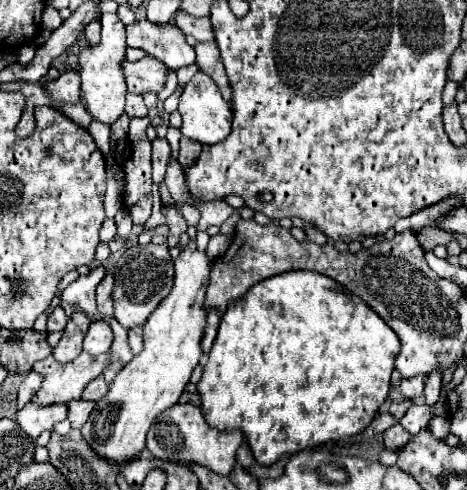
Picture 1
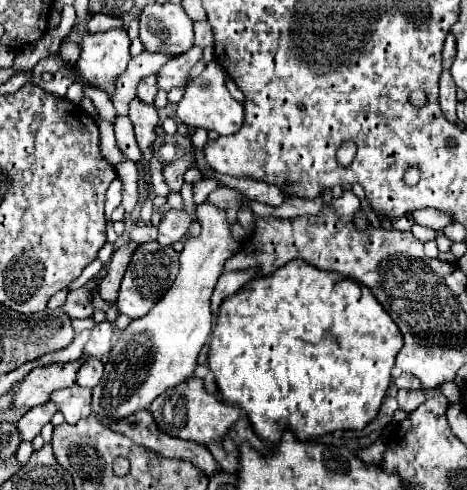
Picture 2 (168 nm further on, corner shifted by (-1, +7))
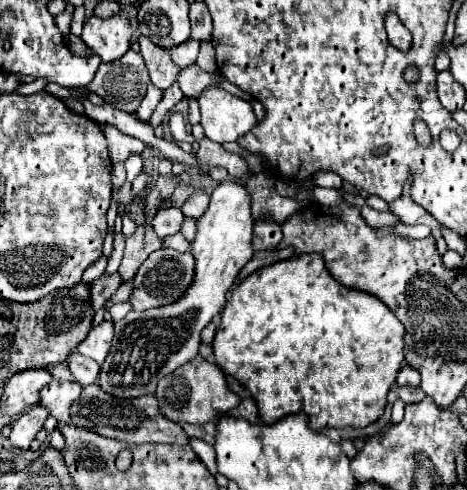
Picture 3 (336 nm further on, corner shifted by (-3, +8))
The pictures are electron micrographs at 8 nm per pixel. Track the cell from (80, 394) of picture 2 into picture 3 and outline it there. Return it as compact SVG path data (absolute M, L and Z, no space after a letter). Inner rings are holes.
M53 378L47 386L41 388L41 400L39 406L47 408L57 422L67 422L69 408L73 400L77 400L81 394L81 384L69 382L69 380L57 380Z

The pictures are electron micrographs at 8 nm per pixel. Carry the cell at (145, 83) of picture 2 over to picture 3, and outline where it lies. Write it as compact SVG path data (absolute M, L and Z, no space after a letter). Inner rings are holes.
M145 36L139 38L139 44L141 44L141 56L143 56L145 64L147 64L151 82L153 82L157 88L161 88L161 90L169 88L169 86L175 82L177 74L181 72L181 68L171 60L169 50L155 46L155 44L153 44L149 38L145 38Z

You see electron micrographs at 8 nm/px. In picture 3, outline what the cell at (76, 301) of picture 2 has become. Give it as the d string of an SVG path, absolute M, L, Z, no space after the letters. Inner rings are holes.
M119 272L111 274L111 276L101 276L99 280L95 280L95 284L91 286L91 302L95 304L95 310L99 310L113 294L115 290L121 286L123 278Z

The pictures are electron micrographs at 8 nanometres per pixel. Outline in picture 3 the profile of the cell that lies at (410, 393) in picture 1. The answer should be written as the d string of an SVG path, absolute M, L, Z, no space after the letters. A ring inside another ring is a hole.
M405 364L397 376L397 384L399 386L419 386L419 372L411 368L409 364Z

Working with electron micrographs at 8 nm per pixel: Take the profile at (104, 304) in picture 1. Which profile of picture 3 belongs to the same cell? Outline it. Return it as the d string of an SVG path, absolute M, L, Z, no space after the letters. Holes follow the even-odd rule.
M147 222L143 226L137 226L137 230L127 238L125 254L119 266L119 274L123 276L123 280L131 280L139 270L139 266L143 264L143 260L147 260L149 254L159 248L161 248L161 240L153 232L151 224Z

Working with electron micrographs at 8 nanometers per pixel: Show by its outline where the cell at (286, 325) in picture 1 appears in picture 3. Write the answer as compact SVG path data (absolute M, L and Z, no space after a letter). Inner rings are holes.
M299 254L295 258L289 260L281 260L275 264L269 264L265 268L259 268L257 272L253 272L251 276L247 276L241 284L237 284L231 290L229 302L221 314L221 324L217 328L217 334L213 338L213 352L215 352L215 362L217 366L229 374L235 376L255 398L257 406L259 406L259 416L263 422L277 422L279 418L293 414L293 412L307 412L309 420L311 420L311 428L319 430L319 428L345 428L345 426L353 426L353 428L365 428L371 422L375 422L387 404L387 392L391 388L391 384L395 382L399 368L401 368L401 360L405 356L405 328L403 324L397 320L397 316L383 304L379 302L379 298L369 296L365 292L359 290L351 290L343 284L339 284L329 270L325 268L323 256L319 254Z

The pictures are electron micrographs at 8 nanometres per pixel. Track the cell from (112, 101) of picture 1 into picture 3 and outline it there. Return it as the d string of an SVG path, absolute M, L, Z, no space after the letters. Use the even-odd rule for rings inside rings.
M119 12L111 18L91 16L85 20L81 40L97 54L103 62L117 60L129 50L131 44L131 18L127 12Z

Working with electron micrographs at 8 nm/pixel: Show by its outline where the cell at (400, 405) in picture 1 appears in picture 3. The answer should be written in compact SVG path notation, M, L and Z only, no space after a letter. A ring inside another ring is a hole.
M417 386L417 388L399 388L399 398L409 404L409 402L421 402L425 398L425 392Z

